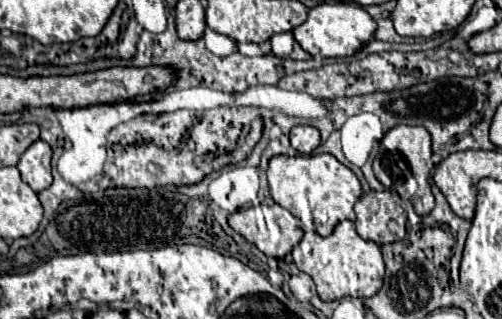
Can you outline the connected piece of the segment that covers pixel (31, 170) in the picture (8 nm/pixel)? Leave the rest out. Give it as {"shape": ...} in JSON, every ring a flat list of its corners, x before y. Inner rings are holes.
{"shape":[[37,140,33,142,17,164,21,178,25,184,29,184,35,192,41,192,51,186,51,148,47,142]]}

